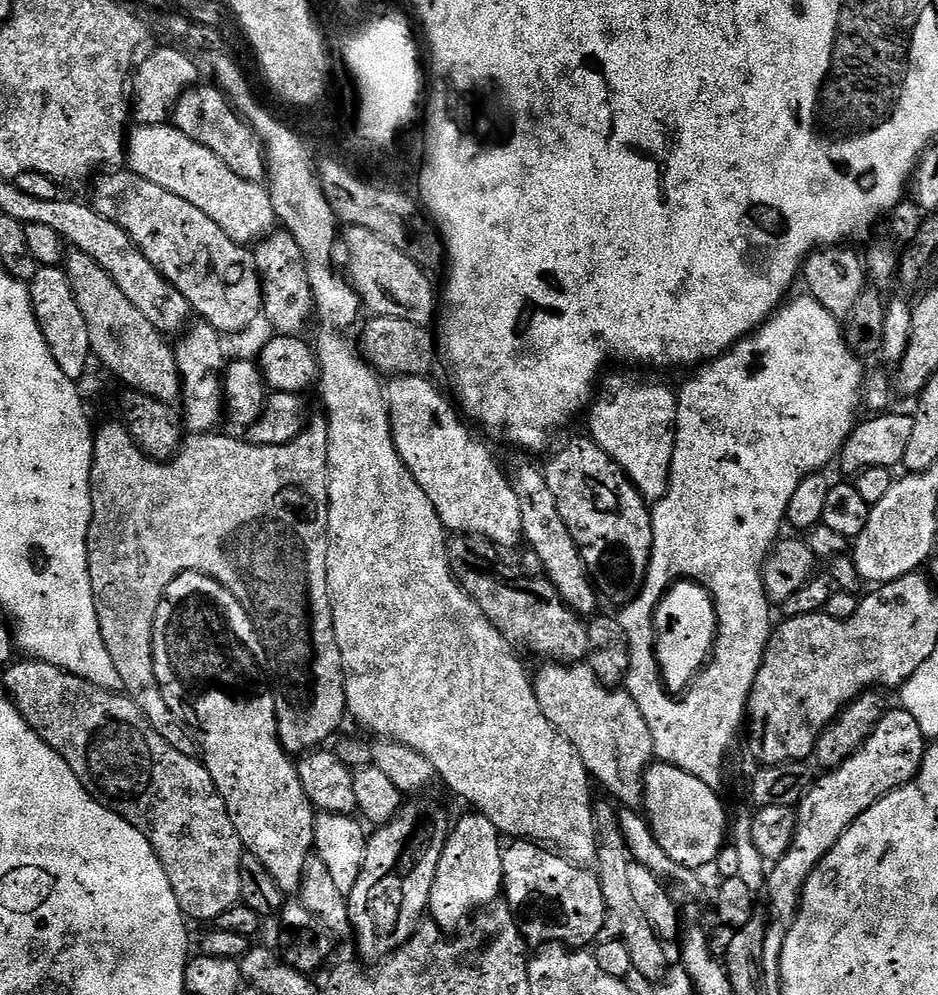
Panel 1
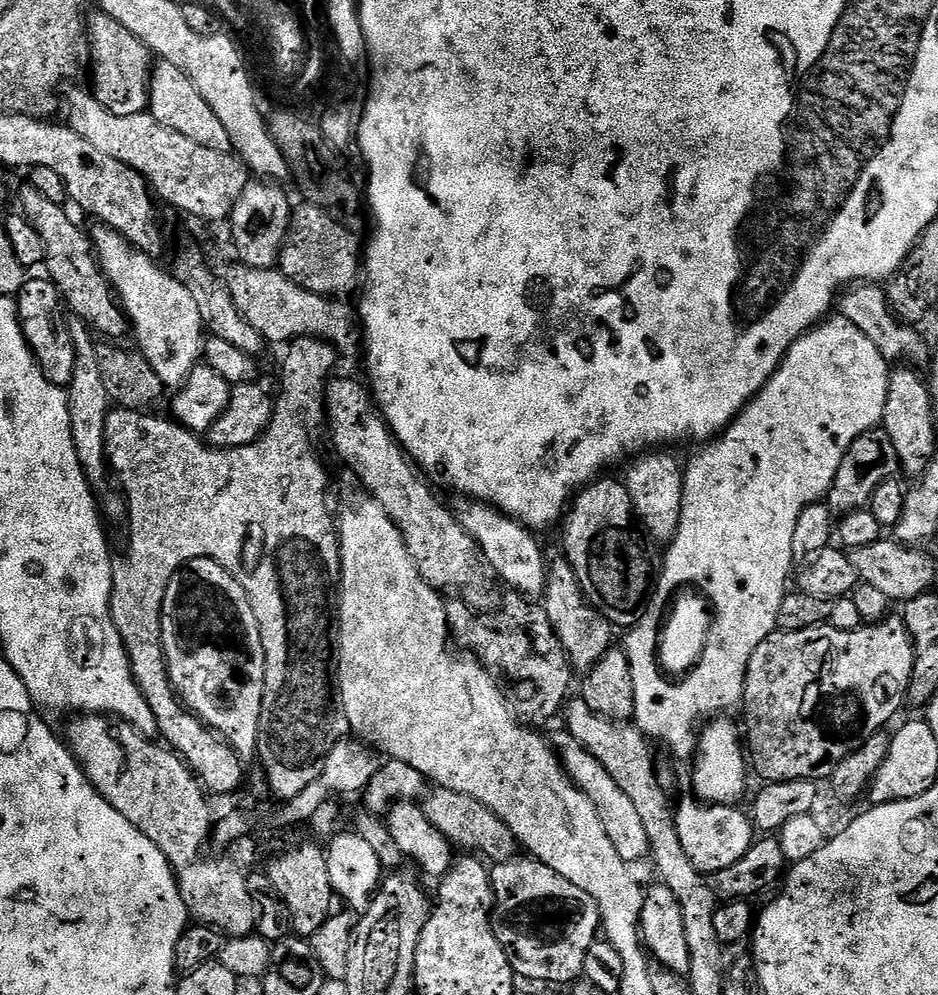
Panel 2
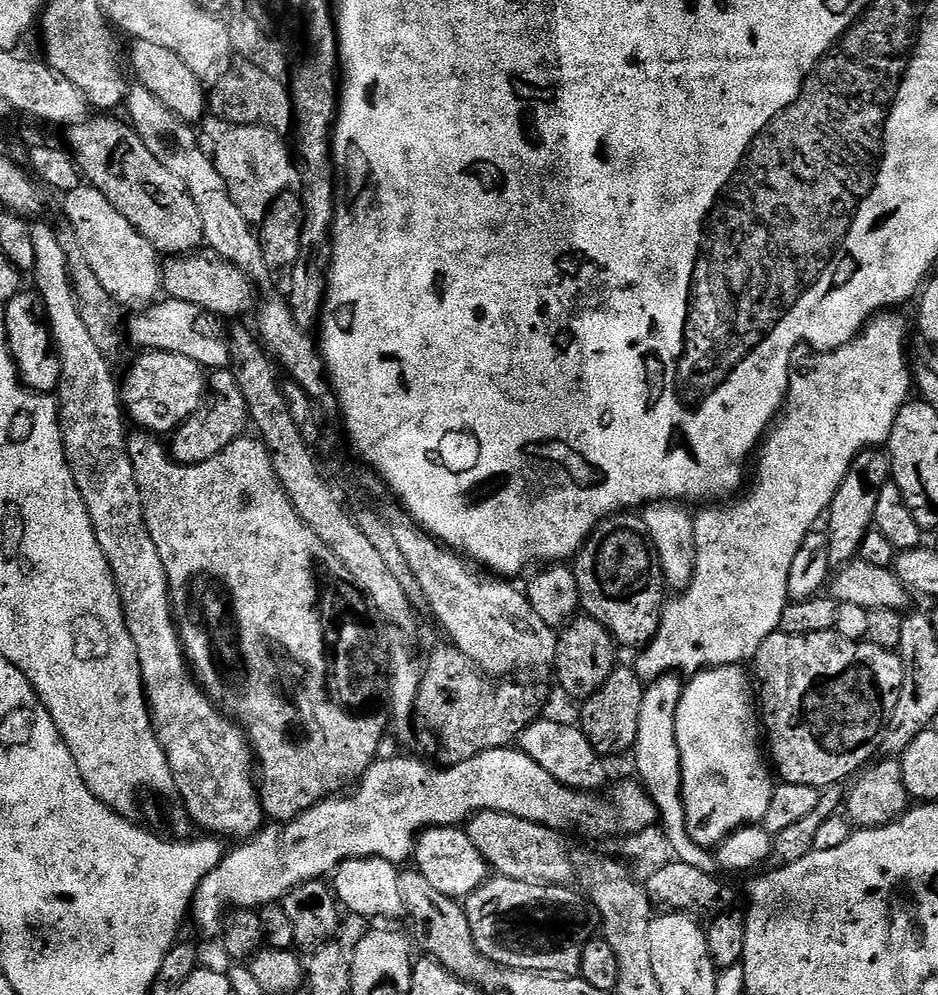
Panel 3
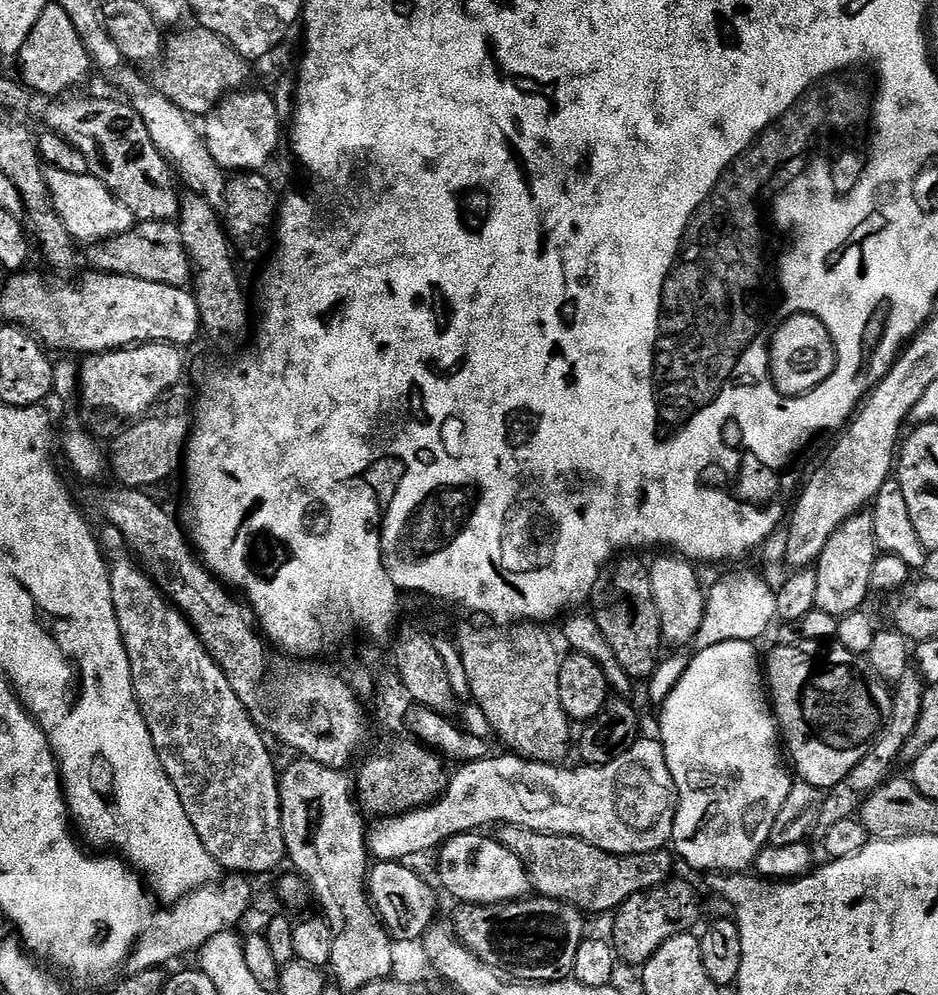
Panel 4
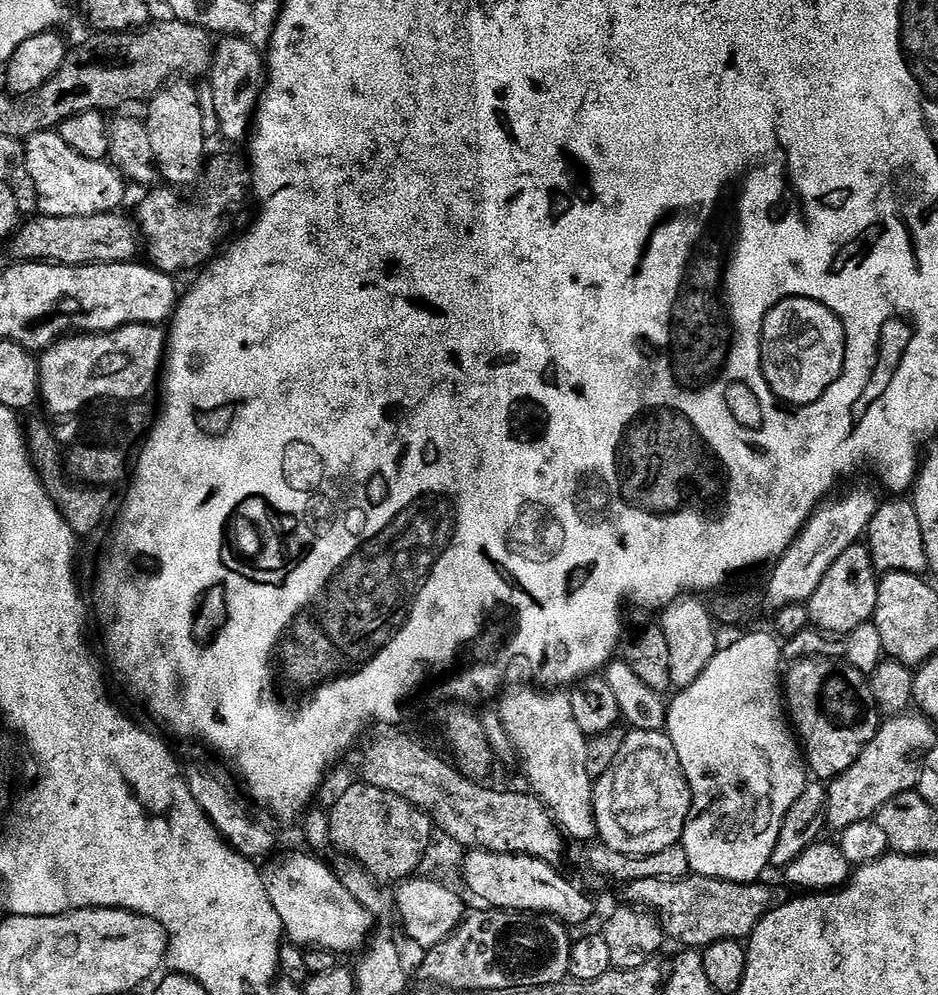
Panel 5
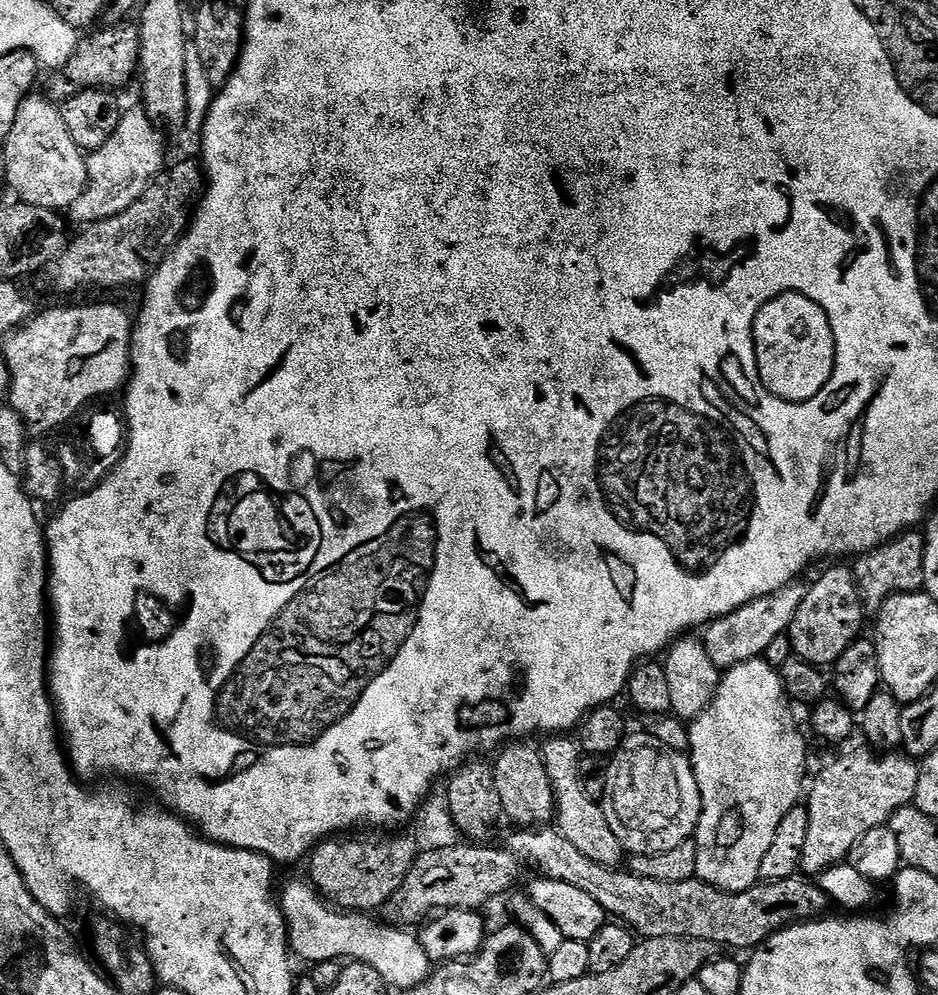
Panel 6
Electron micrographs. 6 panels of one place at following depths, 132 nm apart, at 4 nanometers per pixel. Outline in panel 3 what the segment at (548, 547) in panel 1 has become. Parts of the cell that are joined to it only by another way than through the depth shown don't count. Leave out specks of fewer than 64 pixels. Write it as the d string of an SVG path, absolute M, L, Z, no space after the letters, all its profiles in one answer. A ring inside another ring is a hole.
M587 614L577 615L567 621L559 629L556 637L556 680L560 683L560 688L568 696L573 696L577 702L583 702L610 678L610 674L618 667L616 660L618 645L613 640L612 635L600 625L597 620L593 620Z

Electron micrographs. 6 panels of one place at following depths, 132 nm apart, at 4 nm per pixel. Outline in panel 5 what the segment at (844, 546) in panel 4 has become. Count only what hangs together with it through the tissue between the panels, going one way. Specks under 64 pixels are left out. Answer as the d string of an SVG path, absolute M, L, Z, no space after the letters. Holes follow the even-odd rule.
M861 542L850 546L835 560L834 566L826 570L818 590L807 602L808 622L816 631L832 638L846 638L858 626L869 623L875 617L878 606L878 573L872 565L867 543Z

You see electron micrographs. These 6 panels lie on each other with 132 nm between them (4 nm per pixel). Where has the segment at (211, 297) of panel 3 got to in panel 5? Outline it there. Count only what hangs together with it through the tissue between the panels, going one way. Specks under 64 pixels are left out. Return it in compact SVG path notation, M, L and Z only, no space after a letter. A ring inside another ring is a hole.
M119 211L58 218L36 214L33 220L25 219L10 241L10 249L20 262L43 262L45 264L127 264L137 259L142 248L139 231L131 219L120 216Z

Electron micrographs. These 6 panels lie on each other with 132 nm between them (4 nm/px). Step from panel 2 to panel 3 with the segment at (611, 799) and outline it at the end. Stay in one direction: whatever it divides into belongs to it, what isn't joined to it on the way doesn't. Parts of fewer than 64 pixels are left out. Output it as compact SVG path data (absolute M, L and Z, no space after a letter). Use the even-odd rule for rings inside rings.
M547 718L535 720L519 734L516 744L520 751L534 758L547 773L568 788L596 792L605 787L606 770L603 766L605 763L590 746L584 732L573 723L570 725L556 720L547 720Z

